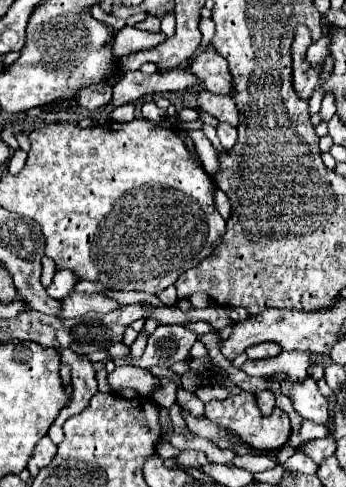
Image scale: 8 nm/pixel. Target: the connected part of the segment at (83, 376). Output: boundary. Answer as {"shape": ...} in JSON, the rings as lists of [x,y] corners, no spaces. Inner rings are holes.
{"shape":[[[60,349],[60,357],[62,357],[62,363],[68,363],[72,367],[72,399],[70,403],[60,411],[60,415],[56,417],[56,421],[52,423],[50,431],[48,431],[48,437],[52,439],[52,443],[60,445],[64,441],[64,431],[62,431],[62,425],[68,417],[80,413],[88,401],[92,399],[92,395],[98,391],[98,383],[96,383],[96,377],[94,377],[94,367],[92,363],[84,361],[82,355],[76,355],[72,353],[70,349]]]}

